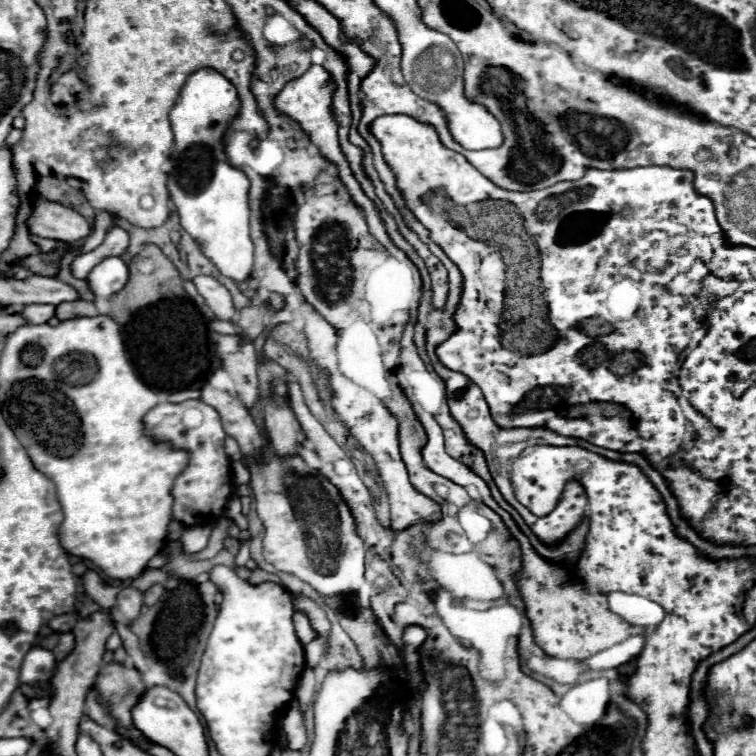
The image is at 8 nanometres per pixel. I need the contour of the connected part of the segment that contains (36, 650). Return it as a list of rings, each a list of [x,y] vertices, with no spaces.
[[[32,646],[30,652],[24,656],[22,668],[20,668],[20,682],[34,684],[34,682],[46,682],[56,670],[56,658],[50,650],[44,650],[40,646]]]

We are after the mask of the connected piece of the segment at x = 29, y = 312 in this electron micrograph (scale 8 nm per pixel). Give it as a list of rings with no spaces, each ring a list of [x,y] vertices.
[[[30,304],[20,310],[22,316],[26,316],[28,322],[32,324],[44,324],[56,314],[56,306],[46,306],[46,304]]]

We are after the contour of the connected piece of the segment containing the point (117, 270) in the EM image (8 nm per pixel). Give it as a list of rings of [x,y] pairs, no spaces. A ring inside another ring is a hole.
[[[108,256],[100,260],[94,270],[88,274],[90,288],[94,290],[96,298],[110,298],[118,290],[124,288],[126,280],[130,278],[130,268],[120,256]]]

